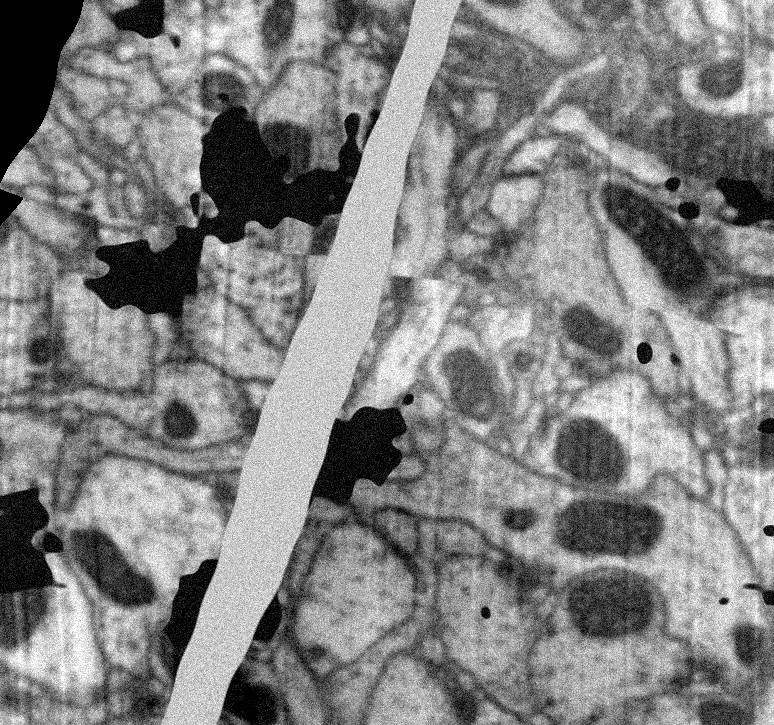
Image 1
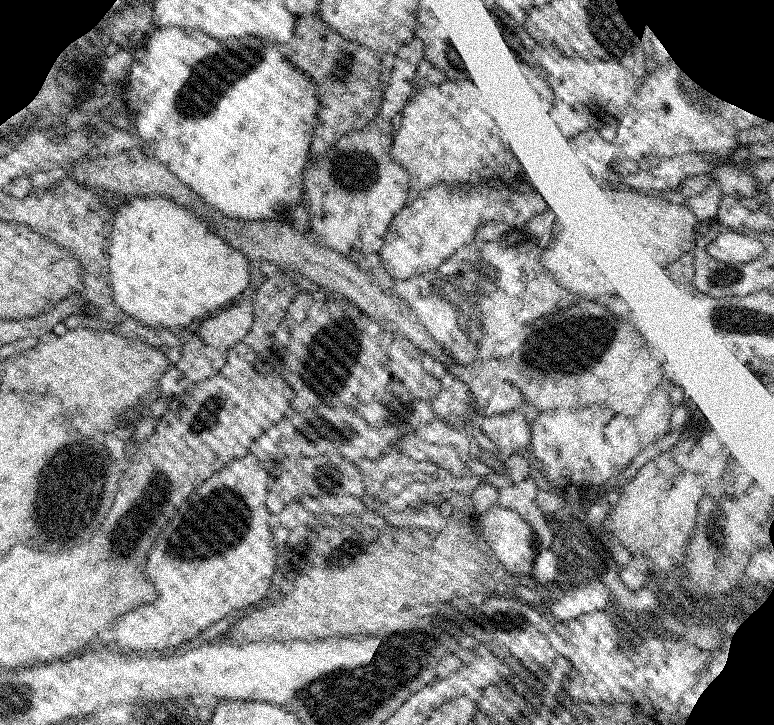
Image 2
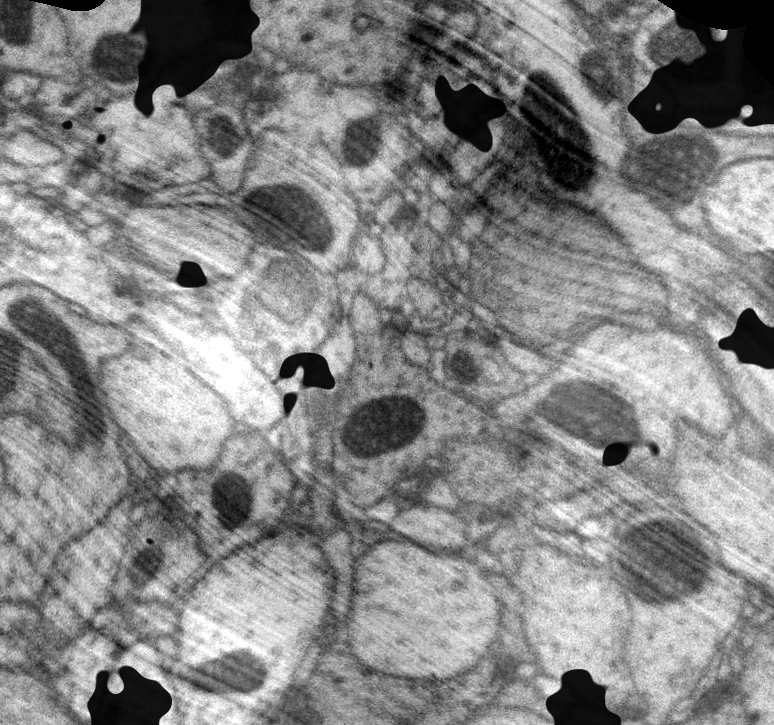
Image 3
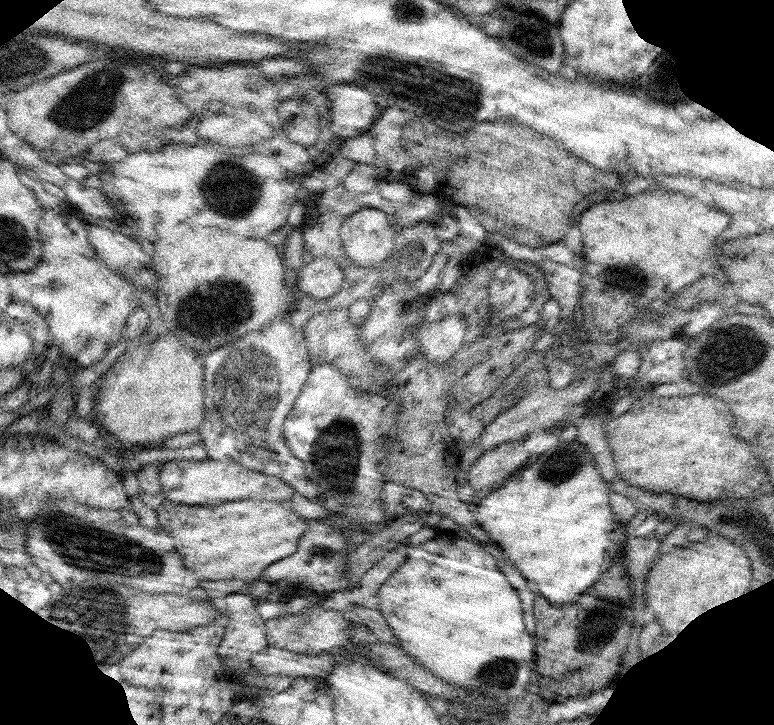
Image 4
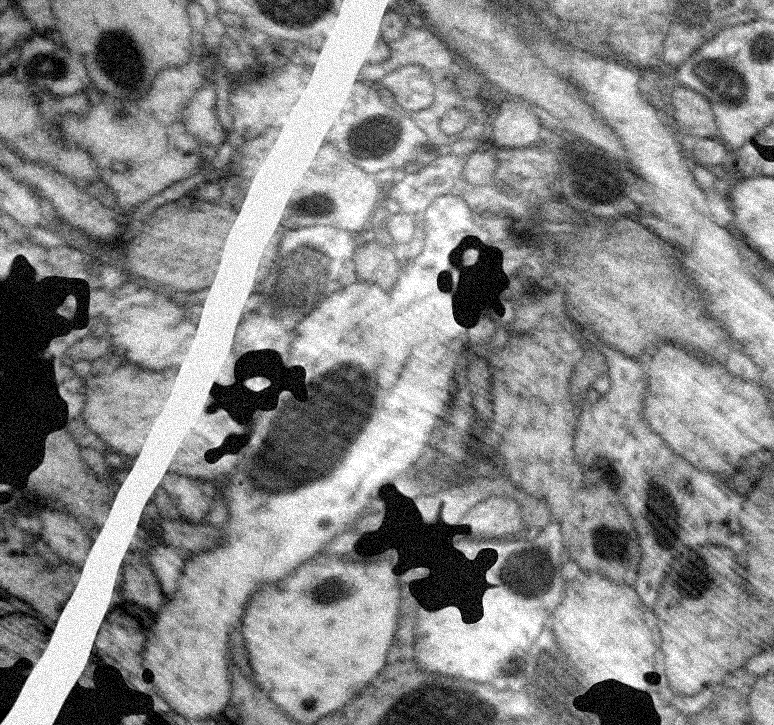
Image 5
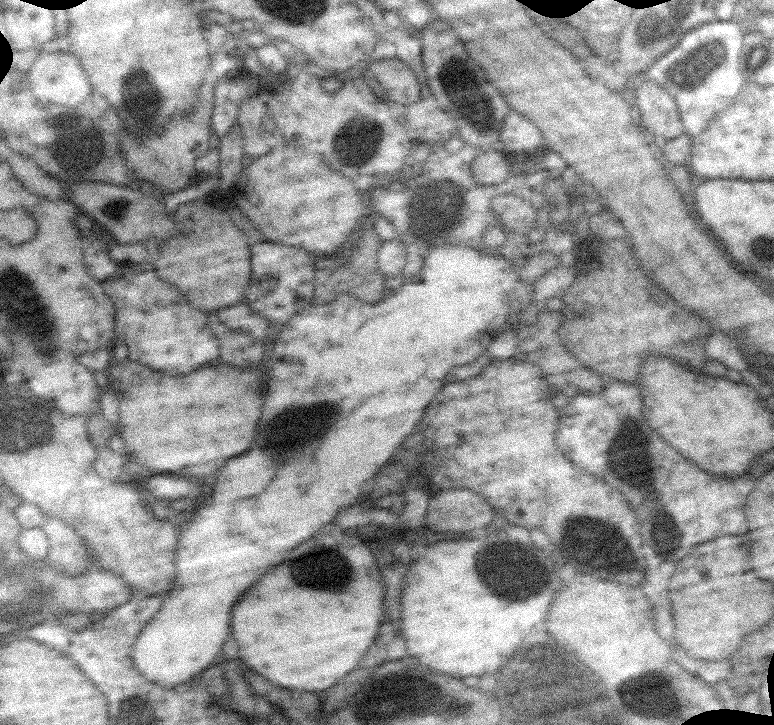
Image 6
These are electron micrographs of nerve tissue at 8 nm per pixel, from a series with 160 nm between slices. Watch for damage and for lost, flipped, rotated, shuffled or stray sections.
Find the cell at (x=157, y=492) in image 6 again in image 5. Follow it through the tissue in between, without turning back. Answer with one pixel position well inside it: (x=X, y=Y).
(x=190, y=496)

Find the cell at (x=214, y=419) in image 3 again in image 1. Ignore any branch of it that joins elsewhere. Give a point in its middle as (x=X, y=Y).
(x=103, y=322)

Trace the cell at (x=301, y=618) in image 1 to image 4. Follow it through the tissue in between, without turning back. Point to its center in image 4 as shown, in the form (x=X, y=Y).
(x=553, y=527)

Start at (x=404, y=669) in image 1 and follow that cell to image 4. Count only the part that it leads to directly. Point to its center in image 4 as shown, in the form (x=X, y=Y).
(x=694, y=592)

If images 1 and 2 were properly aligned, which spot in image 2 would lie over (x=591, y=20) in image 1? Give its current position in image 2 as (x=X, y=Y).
(x=657, y=671)

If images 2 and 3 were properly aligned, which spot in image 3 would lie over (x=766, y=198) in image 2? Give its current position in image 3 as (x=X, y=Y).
(x=62, y=162)

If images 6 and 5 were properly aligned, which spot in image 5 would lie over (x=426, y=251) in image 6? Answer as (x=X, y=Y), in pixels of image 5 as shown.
(x=436, y=227)

